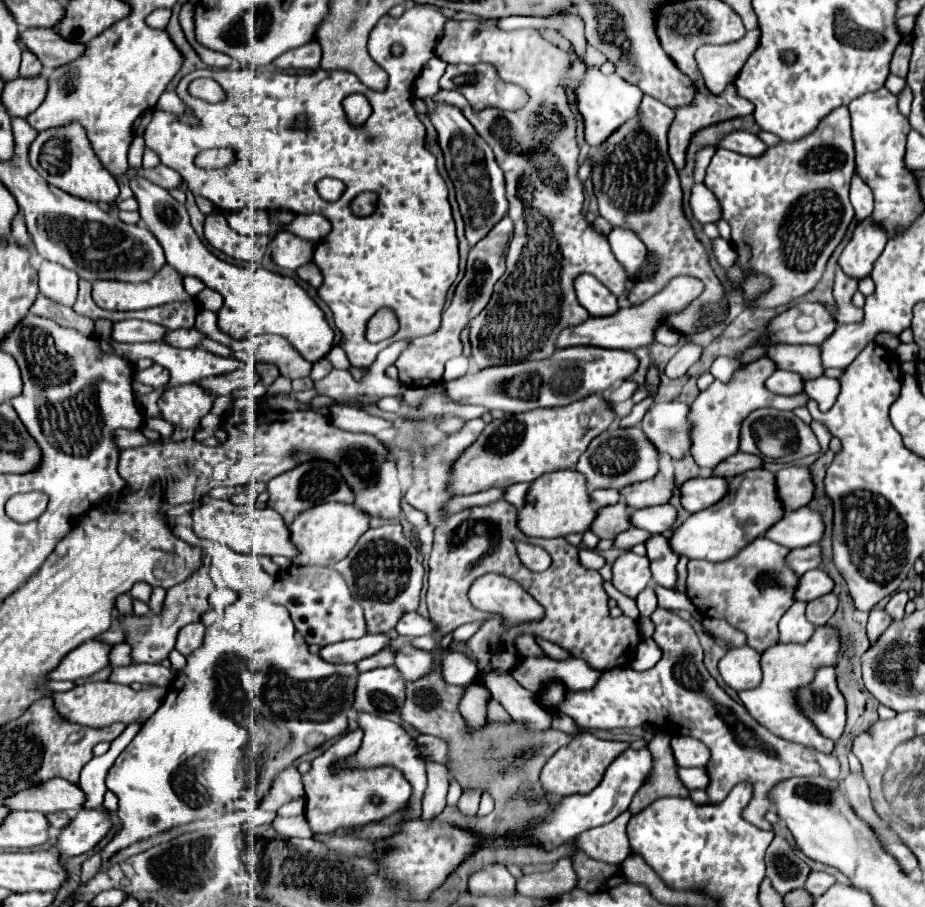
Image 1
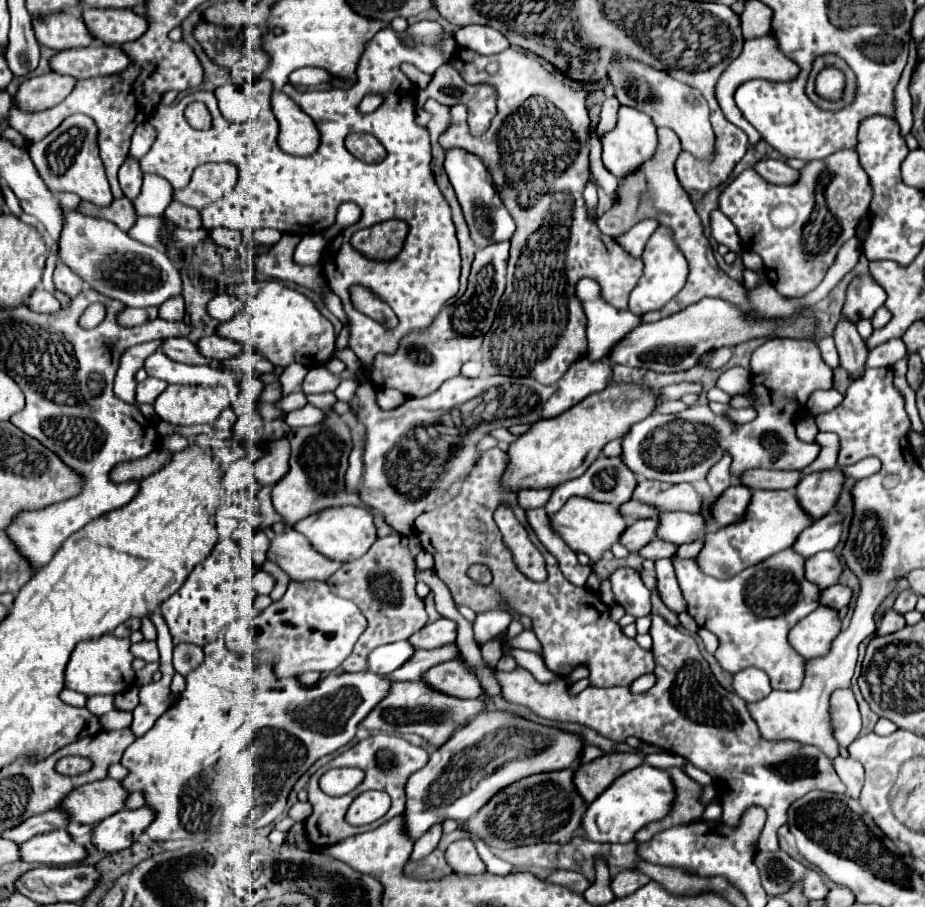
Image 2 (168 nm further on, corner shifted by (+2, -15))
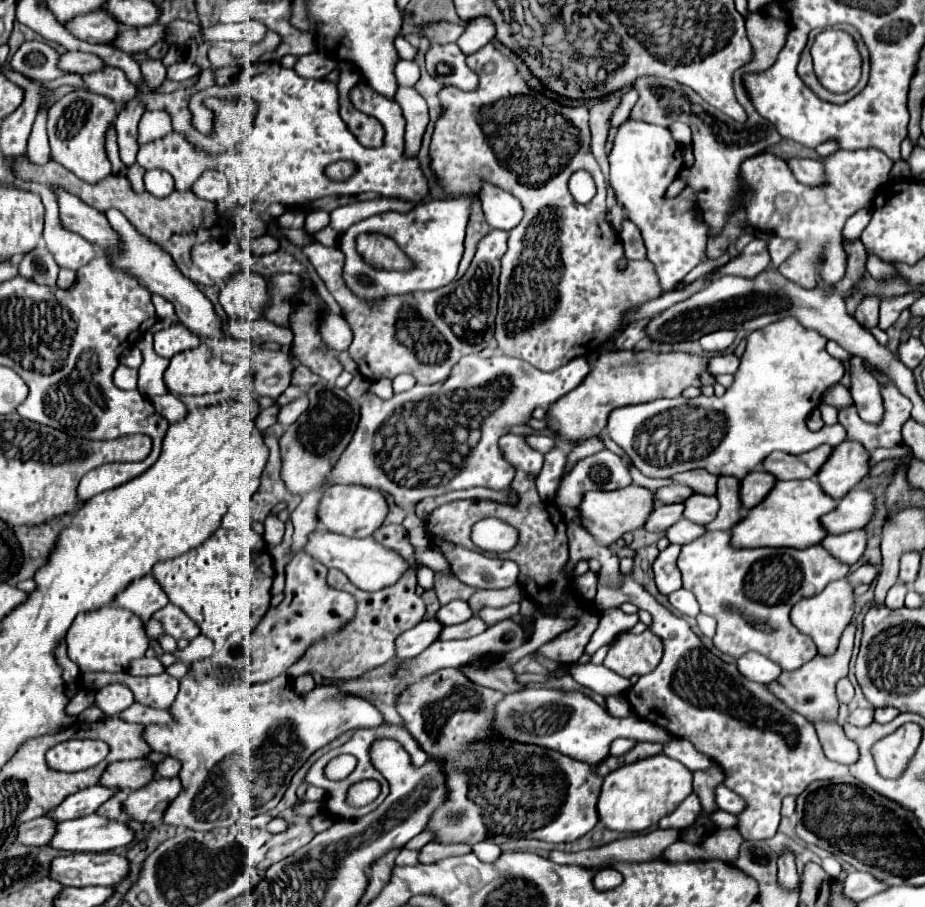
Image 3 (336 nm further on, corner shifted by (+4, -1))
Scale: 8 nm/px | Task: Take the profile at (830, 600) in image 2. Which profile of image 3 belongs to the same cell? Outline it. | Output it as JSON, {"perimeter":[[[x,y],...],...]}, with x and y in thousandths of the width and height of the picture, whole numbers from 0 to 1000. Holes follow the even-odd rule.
{"perimeter":[[[931,623],[929,627],[924,627],[922,632],[918,632],[918,641],[920,641],[920,645],[931,645],[931,643],[942,643],[946,636],[948,636],[948,632],[950,632],[950,627],[946,625],[946,623]]]}

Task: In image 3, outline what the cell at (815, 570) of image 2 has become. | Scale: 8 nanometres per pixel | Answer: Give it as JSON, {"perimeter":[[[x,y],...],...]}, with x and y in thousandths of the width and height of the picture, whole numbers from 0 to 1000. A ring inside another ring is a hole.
{"perimeter":[[[918,585],[911,590],[896,590],[888,601],[896,605],[896,610],[901,610],[901,614],[905,614],[907,619],[914,619],[916,623],[924,623],[937,603],[937,588]]]}

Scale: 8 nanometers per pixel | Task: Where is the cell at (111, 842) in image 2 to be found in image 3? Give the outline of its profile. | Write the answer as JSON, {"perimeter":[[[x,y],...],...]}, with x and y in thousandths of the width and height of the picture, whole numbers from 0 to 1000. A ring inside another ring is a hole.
{"perimeter":[[[174,857],[148,872],[142,872],[139,879],[133,883],[133,890],[135,890],[135,896],[142,899],[144,903],[168,907],[176,901],[178,892],[194,874],[196,874],[194,857],[185,857],[185,859]]]}

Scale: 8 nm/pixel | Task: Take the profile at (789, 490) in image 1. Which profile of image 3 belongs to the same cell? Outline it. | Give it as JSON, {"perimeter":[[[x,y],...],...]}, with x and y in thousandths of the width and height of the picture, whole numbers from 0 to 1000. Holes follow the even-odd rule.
{"perimeter":[[[911,486],[883,521],[883,530],[892,544],[907,552],[939,521],[939,506],[942,502],[931,488]]]}

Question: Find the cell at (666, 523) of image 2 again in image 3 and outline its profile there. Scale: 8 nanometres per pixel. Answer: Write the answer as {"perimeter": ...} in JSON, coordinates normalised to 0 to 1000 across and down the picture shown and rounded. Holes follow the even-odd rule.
{"perimeter":[[[754,544],[751,548],[745,548],[745,552],[741,552],[741,572],[749,577],[764,579],[766,574],[771,574],[775,563],[777,563],[775,548],[764,548]]]}

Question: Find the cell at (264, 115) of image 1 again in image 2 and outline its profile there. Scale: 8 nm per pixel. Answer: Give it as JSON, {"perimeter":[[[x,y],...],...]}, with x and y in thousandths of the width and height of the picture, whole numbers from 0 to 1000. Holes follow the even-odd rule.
{"perimeter":[[[472,23],[446,25],[438,36],[429,36],[423,30],[416,30],[397,47],[386,72],[386,92],[379,98],[323,103],[310,92],[306,103],[341,133],[347,147],[345,166],[334,173],[317,173],[299,164],[302,137],[293,120],[295,94],[284,87],[269,92],[271,105],[282,116],[282,125],[278,131],[263,138],[252,138],[250,133],[241,131],[230,100],[204,103],[189,116],[170,116],[161,127],[161,136],[168,140],[170,153],[161,169],[150,178],[155,191],[170,191],[178,195],[187,208],[198,208],[204,202],[209,186],[219,180],[245,178],[256,182],[261,189],[261,200],[256,200],[250,213],[217,230],[217,244],[222,252],[245,250],[271,257],[282,250],[293,250],[304,257],[347,257],[347,252],[354,252],[362,246],[366,224],[382,222],[390,228],[390,241],[357,267],[362,280],[359,286],[362,297],[349,299],[354,314],[371,332],[371,343],[377,352],[377,383],[390,398],[388,413],[395,413],[408,389],[425,391],[438,369],[464,363],[481,332],[496,321],[498,283],[492,248],[488,244],[488,230],[477,215],[464,184],[464,147],[459,140],[449,136],[451,96],[431,78],[431,72],[440,67],[446,69],[453,78],[468,83],[481,69],[477,47],[479,30]],[[438,39],[446,43],[446,50],[440,50]],[[399,103],[412,105],[414,114],[410,116],[408,125],[390,127],[386,125],[386,116]],[[206,111],[219,111],[224,116],[230,129],[228,142],[213,144],[200,133],[198,120]],[[384,144],[408,151],[418,164],[418,173],[408,182],[397,182],[384,175],[373,164],[373,151]],[[418,241],[434,241],[442,248],[442,257],[429,283],[418,288],[399,286],[379,272],[377,264],[384,255]],[[382,314],[390,314],[416,332],[431,352],[429,363],[418,365],[401,350],[392,347],[379,334],[377,319]]]}

